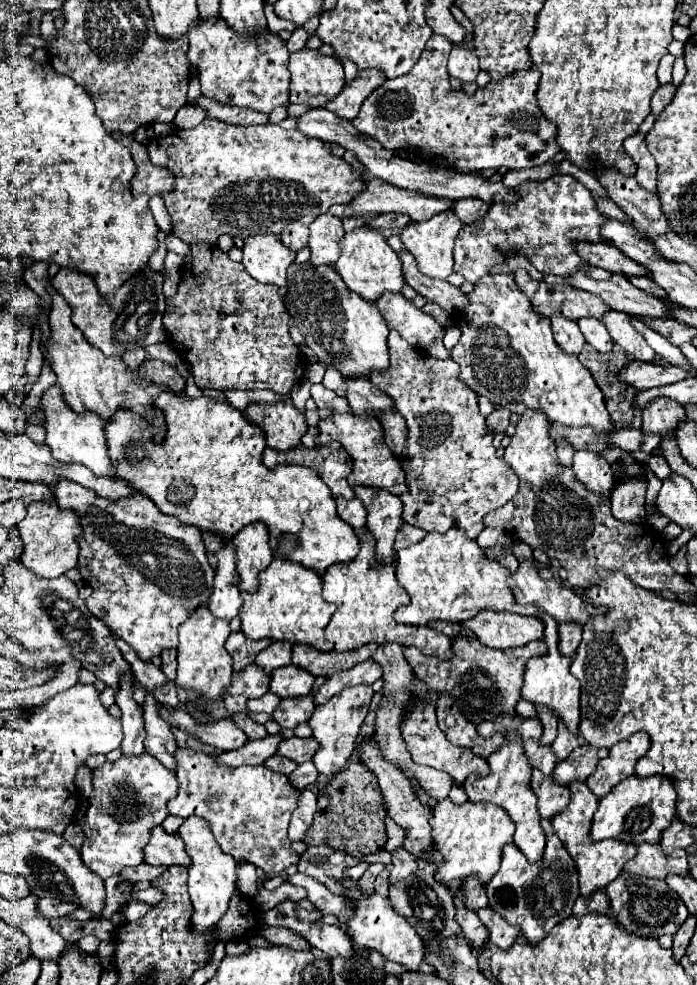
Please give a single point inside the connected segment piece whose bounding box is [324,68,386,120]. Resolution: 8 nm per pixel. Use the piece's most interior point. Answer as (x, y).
(346, 105)

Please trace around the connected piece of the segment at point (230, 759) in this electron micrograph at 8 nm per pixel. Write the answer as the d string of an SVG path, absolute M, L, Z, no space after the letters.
M282 734L276 736L266 736L262 740L250 740L248 744L244 744L240 750L234 752L224 752L218 756L218 760L230 768L238 768L244 764L250 766L258 766L264 764L270 756L274 756L278 752L278 744L284 742L286 738Z

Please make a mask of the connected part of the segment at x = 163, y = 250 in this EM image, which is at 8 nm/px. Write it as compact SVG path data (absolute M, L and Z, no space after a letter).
M159 230L157 234L158 239L158 247L157 250L150 256L150 268L152 270L158 270L160 274L164 274L164 259L168 252L165 239L167 237L167 233Z

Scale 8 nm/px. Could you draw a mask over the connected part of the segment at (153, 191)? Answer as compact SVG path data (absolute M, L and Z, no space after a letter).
M114 132L116 140L128 140L128 148L130 154L136 162L136 172L130 180L130 188L132 188L132 196L140 196L140 194L148 194L148 196L156 196L156 194L164 194L172 190L174 184L174 174L164 168L164 166L156 166L150 162L148 158L148 150L144 144L136 142L134 136L122 134L122 132Z

